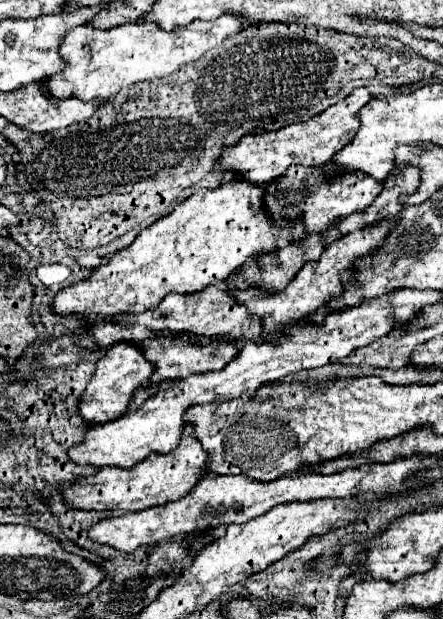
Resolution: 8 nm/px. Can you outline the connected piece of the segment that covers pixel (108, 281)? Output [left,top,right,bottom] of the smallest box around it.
[55,178,309,318]

